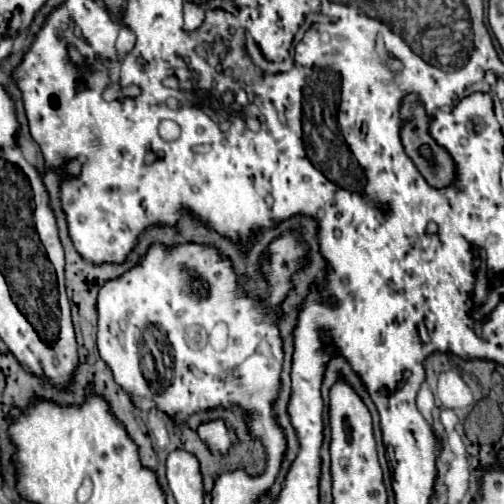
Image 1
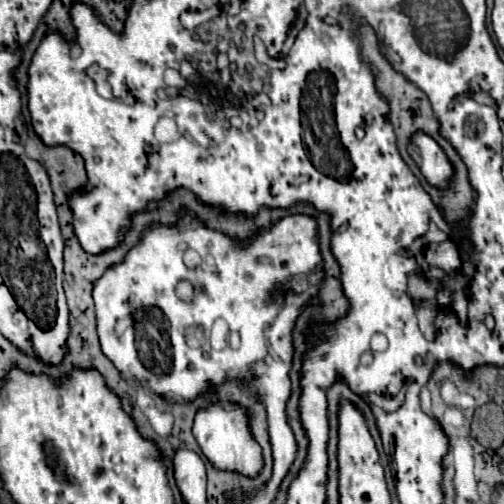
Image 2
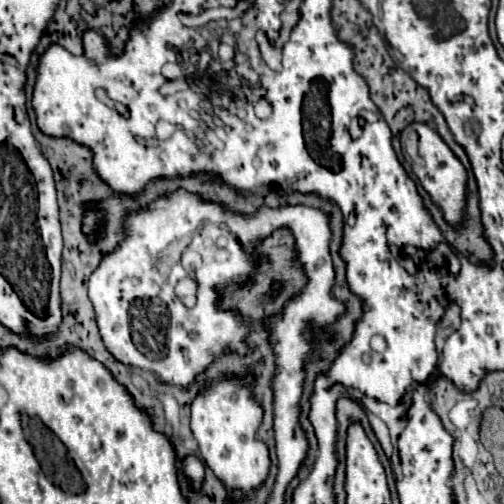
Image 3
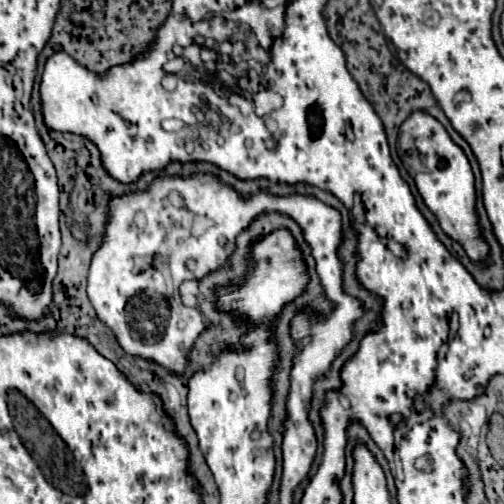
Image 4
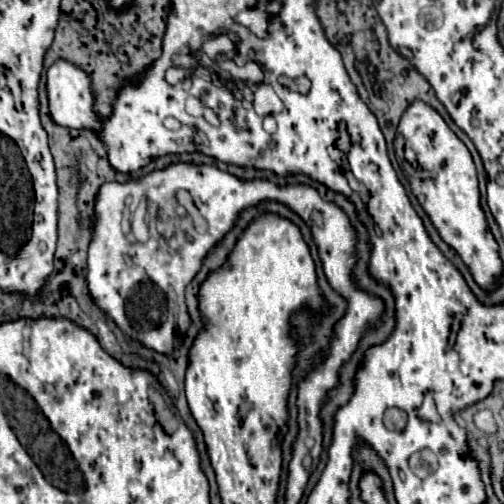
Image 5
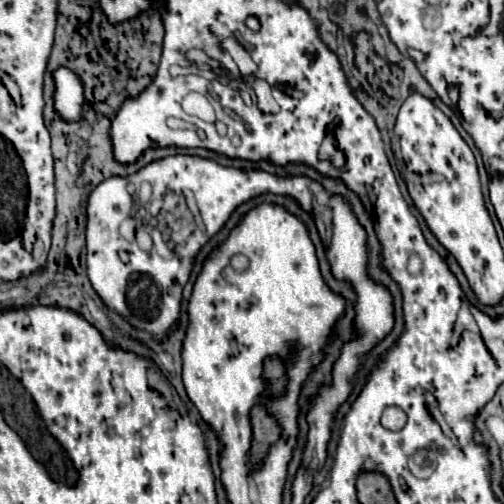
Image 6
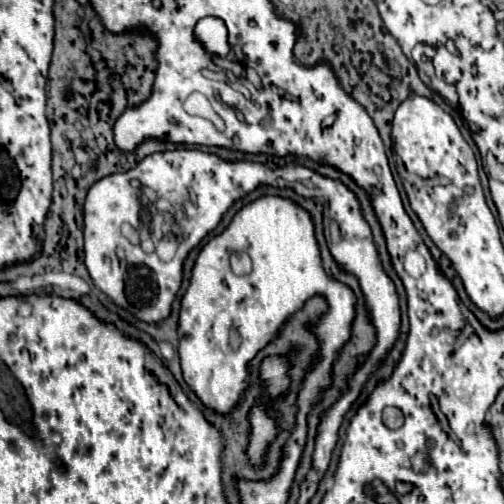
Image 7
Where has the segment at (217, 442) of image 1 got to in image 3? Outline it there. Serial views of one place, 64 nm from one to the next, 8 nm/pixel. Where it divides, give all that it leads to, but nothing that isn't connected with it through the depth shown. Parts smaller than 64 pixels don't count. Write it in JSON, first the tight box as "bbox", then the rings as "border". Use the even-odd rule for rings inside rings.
{"bbox":[190,380,268,496],"border":[[[222,380],[192,402],[190,428],[198,440],[200,454],[234,496],[250,492],[268,476],[268,448],[256,436],[260,422],[262,408],[256,400],[252,400],[248,388],[238,380]]]}

